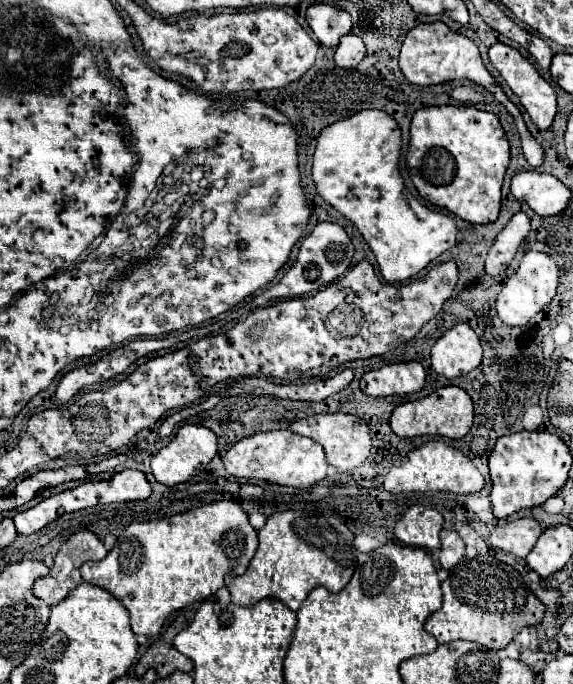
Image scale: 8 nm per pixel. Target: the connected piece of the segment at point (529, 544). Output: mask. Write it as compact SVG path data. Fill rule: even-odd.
M520 518L506 524L500 524L490 534L490 546L500 548L518 558L526 558L526 554L534 548L542 528L534 518Z

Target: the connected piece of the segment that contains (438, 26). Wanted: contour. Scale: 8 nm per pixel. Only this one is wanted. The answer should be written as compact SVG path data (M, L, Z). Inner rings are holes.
M444 22L418 24L416 28L412 28L406 34L406 40L402 44L402 50L400 50L400 70L406 76L406 80L416 84L416 86L432 86L432 84L448 82L448 80L464 80L466 78L466 80L486 88L514 116L514 122L516 122L516 128L518 128L518 134L520 134L520 140L522 140L522 152L524 152L524 158L528 160L528 164L530 166L540 166L542 164L544 152L542 152L540 144L528 132L528 128L526 128L526 124L522 120L520 110L508 100L508 96L502 92L502 88L496 84L496 80L484 68L476 44L472 40L468 40L466 36L452 32Z

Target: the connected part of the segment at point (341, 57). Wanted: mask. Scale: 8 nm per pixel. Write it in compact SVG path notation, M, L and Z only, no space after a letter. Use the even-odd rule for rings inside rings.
M356 34L342 36L336 54L334 54L334 64L340 68L354 68L366 54L364 42Z

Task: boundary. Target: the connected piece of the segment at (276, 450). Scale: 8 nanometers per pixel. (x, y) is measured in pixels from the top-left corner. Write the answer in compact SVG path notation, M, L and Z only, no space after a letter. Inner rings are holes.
M270 430L238 440L224 456L224 466L234 478L258 478L284 486L310 488L326 478L324 448L306 436L298 436L292 430Z

